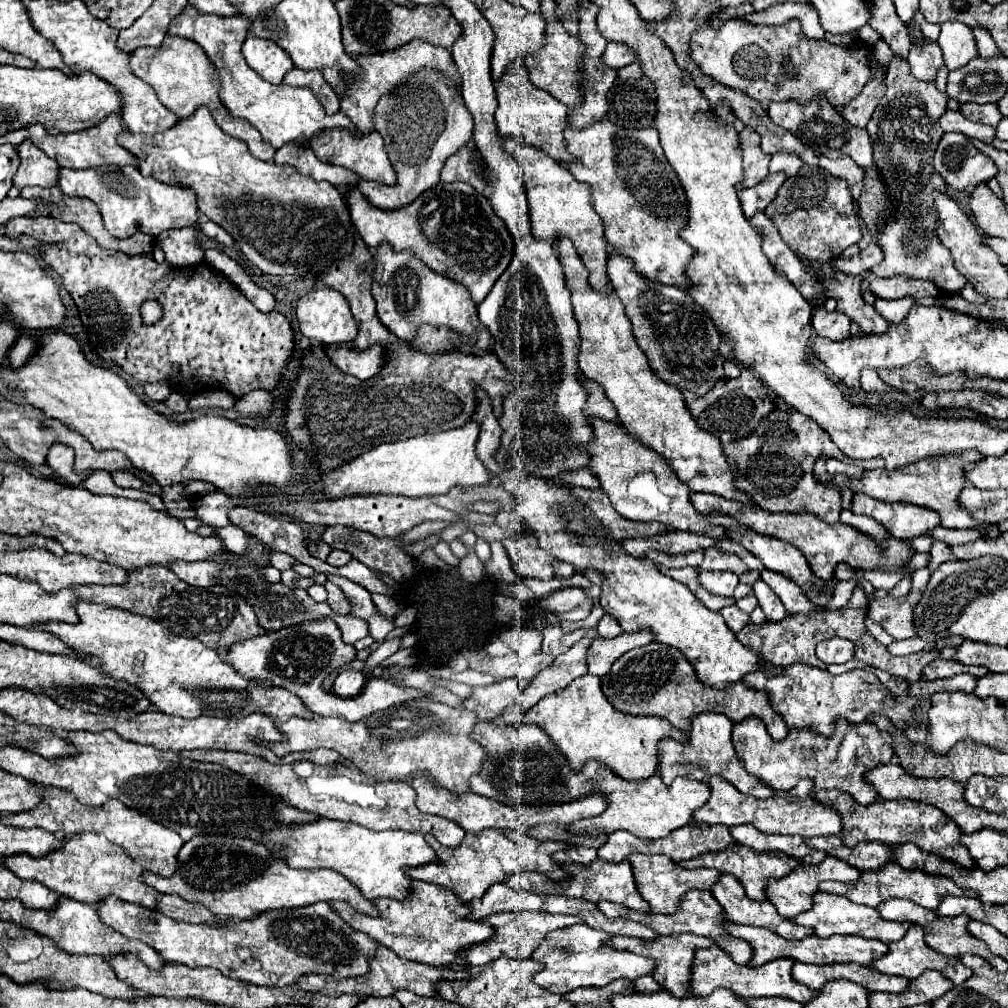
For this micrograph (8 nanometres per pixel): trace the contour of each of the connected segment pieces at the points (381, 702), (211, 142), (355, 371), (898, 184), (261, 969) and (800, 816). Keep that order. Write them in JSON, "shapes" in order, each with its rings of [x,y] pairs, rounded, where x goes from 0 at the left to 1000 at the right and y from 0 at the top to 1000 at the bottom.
{"shapes":[[[[321,612],[321,614],[302,616],[290,622],[282,622],[278,626],[268,628],[266,632],[252,632],[250,636],[234,638],[228,642],[228,648],[224,654],[238,670],[250,672],[250,674],[264,674],[270,680],[278,680],[286,684],[288,688],[294,688],[296,691],[300,691],[306,703],[321,711],[337,709],[345,715],[357,715],[373,705],[385,703],[405,693],[421,691],[421,688],[415,684],[407,684],[407,682],[399,684],[383,674],[373,674],[373,672],[365,674],[361,680],[361,688],[349,693],[339,693],[339,691],[333,691],[331,688],[321,688],[319,684],[321,672],[329,664],[335,664],[341,658],[347,658],[351,650],[353,650],[353,644],[349,640],[341,640],[339,628],[333,622],[333,618],[327,612]]],[[[194,108],[187,118],[179,118],[171,128],[153,134],[133,134],[123,130],[119,136],[121,146],[137,156],[137,168],[145,176],[153,176],[165,184],[187,186],[196,195],[196,207],[206,217],[220,223],[232,237],[240,251],[266,273],[294,273],[317,275],[329,261],[349,251],[349,233],[345,219],[345,203],[337,189],[325,180],[312,180],[294,172],[290,166],[262,162],[248,154],[246,144],[222,132],[210,118],[208,108]]],[[[375,342],[363,348],[353,348],[349,344],[329,344],[325,346],[325,354],[341,370],[351,372],[355,376],[367,376],[379,366],[381,348]]],[[[887,55],[879,72],[879,94],[873,98],[863,122],[861,132],[867,144],[867,162],[879,176],[881,188],[891,197],[889,219],[879,223],[871,231],[871,243],[877,247],[877,259],[869,263],[869,275],[901,273],[907,277],[919,277],[929,283],[935,293],[944,293],[954,287],[954,273],[948,269],[944,255],[929,235],[929,207],[925,203],[925,189],[938,189],[937,178],[925,168],[925,152],[929,150],[927,140],[923,140],[915,128],[921,130],[923,122],[940,108],[940,94],[929,88],[927,80],[913,80],[905,76],[899,59]]],[[[115,890],[103,892],[97,898],[97,906],[99,906],[99,912],[107,920],[117,922],[127,932],[139,932],[151,938],[169,955],[181,955],[187,959],[200,959],[200,957],[214,959],[222,969],[238,971],[238,973],[254,975],[254,977],[276,977],[276,979],[294,977],[300,967],[308,967],[308,965],[329,967],[333,971],[357,969],[365,965],[367,951],[373,949],[373,941],[375,941],[375,934],[371,934],[369,930],[357,924],[351,924],[325,896],[312,896],[312,898],[298,900],[298,902],[260,906],[258,910],[252,910],[250,914],[230,914],[230,916],[222,916],[216,920],[173,914],[159,904],[139,900],[133,896],[123,896]]],[[[704,771],[704,793],[690,805],[690,816],[716,816],[716,818],[736,818],[744,816],[756,826],[776,826],[776,828],[796,828],[796,830],[810,830],[810,828],[831,828],[837,824],[833,807],[825,799],[817,799],[806,791],[808,777],[804,773],[792,775],[792,779],[784,785],[772,785],[764,793],[750,793],[736,789],[726,777],[718,775],[718,771]]]]}

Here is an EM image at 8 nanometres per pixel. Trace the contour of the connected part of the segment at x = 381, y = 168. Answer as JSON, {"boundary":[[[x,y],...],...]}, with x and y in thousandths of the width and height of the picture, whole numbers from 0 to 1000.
{"boundary":[[[327,128],[327,130],[315,132],[313,136],[310,136],[310,144],[308,146],[310,146],[312,154],[319,162],[343,166],[343,168],[351,170],[359,178],[367,178],[367,180],[375,180],[375,182],[383,182],[383,184],[391,184],[393,182],[393,170],[389,166],[389,160],[383,154],[381,138],[379,138],[377,132],[349,136],[347,132],[341,132],[341,128]]]}

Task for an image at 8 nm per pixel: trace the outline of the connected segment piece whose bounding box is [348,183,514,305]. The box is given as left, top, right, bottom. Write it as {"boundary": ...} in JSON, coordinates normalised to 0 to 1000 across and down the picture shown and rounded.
{"boundary":[[[437,182],[409,199],[409,203],[389,211],[369,207],[369,203],[357,195],[355,188],[349,186],[345,203],[349,221],[367,247],[377,245],[379,241],[387,241],[393,251],[407,247],[411,255],[419,257],[429,269],[458,281],[472,303],[480,299],[510,255],[508,231],[504,231],[504,225],[490,211],[484,197],[472,191],[464,182]]]}

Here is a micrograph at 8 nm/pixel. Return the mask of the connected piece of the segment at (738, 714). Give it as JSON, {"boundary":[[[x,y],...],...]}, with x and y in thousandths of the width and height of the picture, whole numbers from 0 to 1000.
{"boundary":[[[651,636],[641,642],[627,644],[607,660],[607,668],[597,674],[597,686],[609,703],[623,709],[651,709],[667,717],[667,721],[683,727],[687,723],[687,711],[698,705],[718,707],[724,715],[734,717],[740,711],[752,711],[760,717],[760,723],[768,735],[776,735],[782,729],[778,713],[766,705],[762,689],[744,680],[730,678],[720,684],[704,684],[692,672],[681,652],[663,640]]]}

